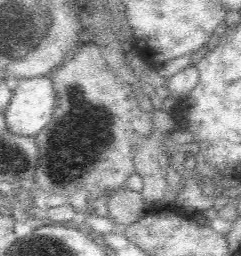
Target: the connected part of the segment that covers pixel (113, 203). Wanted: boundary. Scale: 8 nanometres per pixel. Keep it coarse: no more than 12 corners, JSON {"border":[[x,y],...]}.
{"border":[[123,187],[109,199],[107,217],[129,225],[145,217],[143,193]]}

